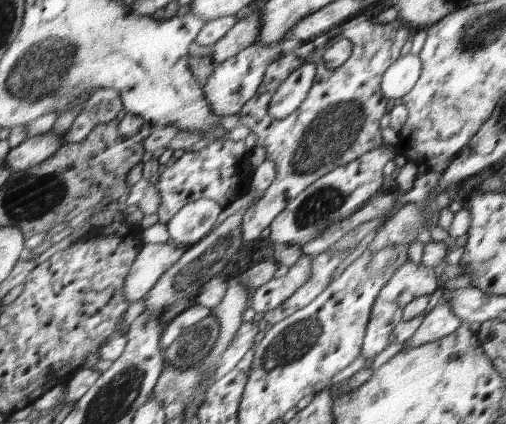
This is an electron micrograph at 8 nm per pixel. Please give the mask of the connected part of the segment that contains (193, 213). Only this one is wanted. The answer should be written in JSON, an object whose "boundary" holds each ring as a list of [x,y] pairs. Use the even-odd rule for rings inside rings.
{"boundary":[[[211,198],[188,204],[168,222],[171,238],[175,243],[184,243],[187,247],[201,243],[214,231],[225,208],[218,200]]]}

